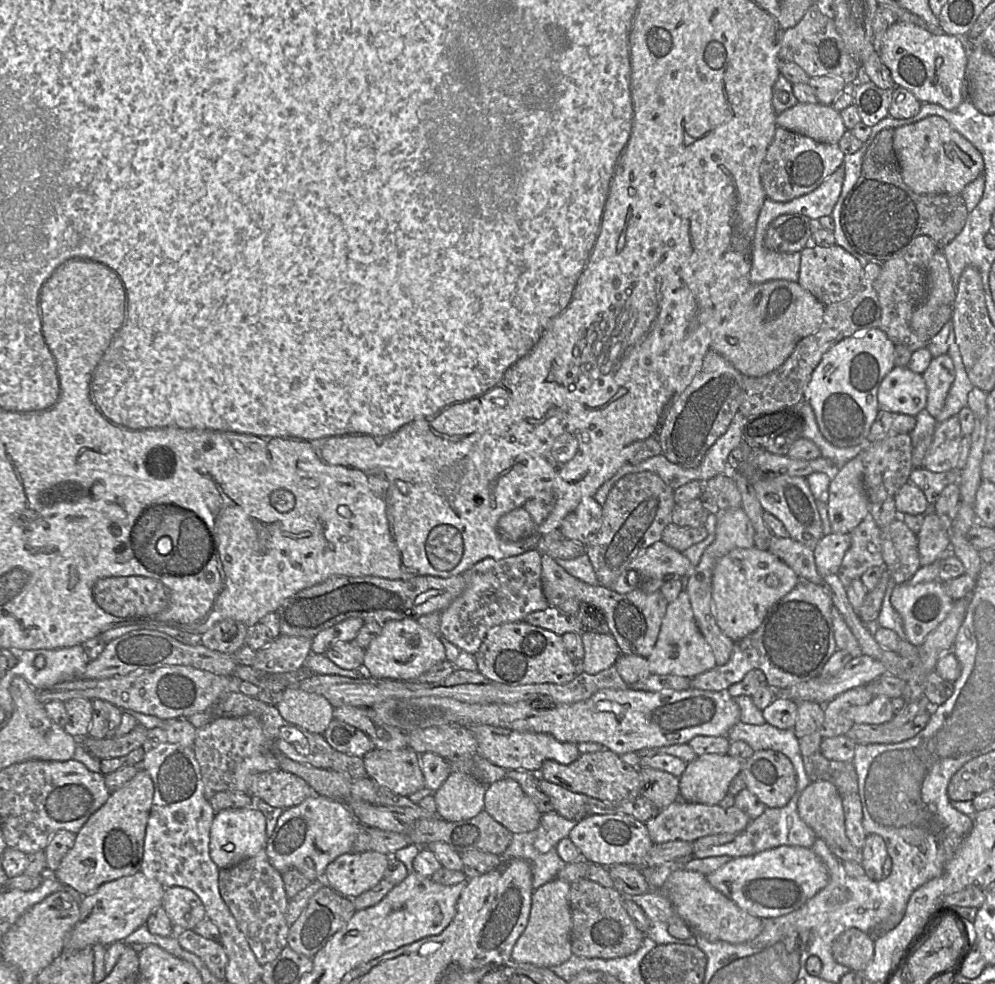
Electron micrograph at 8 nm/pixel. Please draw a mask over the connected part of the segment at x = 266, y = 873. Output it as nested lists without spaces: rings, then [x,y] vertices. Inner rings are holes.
[[[264,850],[229,868],[220,869],[219,892],[244,934],[258,963],[263,966],[277,958],[287,946],[289,925],[286,911],[289,899],[282,874],[276,870]]]

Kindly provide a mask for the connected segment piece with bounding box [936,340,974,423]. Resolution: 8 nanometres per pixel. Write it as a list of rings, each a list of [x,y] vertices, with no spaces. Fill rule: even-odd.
[[[956,340],[951,345],[951,353],[948,355],[954,365],[955,379],[948,392],[945,404],[936,417],[938,423],[957,415],[962,408],[967,407],[968,394],[974,388],[967,375]]]

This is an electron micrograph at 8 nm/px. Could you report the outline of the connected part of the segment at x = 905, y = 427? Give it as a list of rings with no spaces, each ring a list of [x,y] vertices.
[[[879,410],[866,437],[866,443],[871,444],[897,434],[909,434],[915,424],[915,416]]]

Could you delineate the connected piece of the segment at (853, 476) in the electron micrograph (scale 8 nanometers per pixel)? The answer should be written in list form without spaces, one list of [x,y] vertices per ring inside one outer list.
[[[860,453],[837,468],[830,482],[827,507],[832,532],[849,533],[869,514],[870,504],[863,485],[863,462]]]

